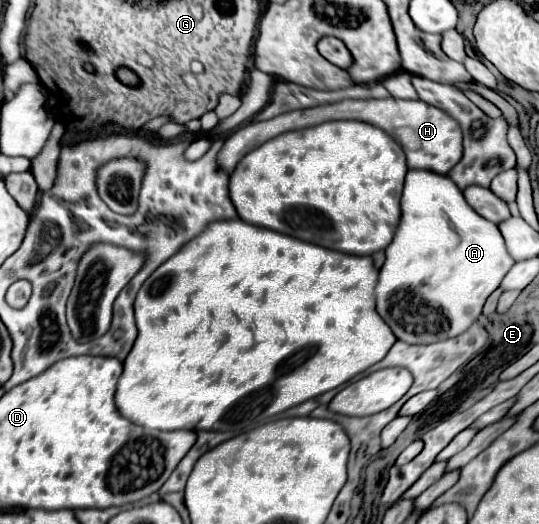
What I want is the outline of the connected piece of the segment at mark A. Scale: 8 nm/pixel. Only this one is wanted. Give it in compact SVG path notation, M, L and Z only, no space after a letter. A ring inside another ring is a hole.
M409 170L407 172L407 178L405 178L405 188L403 188L403 196L401 196L401 222L399 222L399 228L395 232L395 238L393 242L385 248L385 264L381 266L379 270L379 284L375 288L375 296L377 296L377 312L379 316L391 326L393 334L407 342L407 344L431 344L431 342L439 342L441 338L447 340L447 338L453 338L453 336L459 336L463 334L479 316L481 316L481 308L487 300L487 296L499 288L503 276L507 274L507 270L513 266L513 258L509 256L509 252L505 250L505 242L501 238L501 232L499 228L493 224L493 222L487 222L485 218L481 218L477 212L473 212L461 190L451 182L451 178L447 176L441 176L441 174L433 174L433 172L427 172L427 170Z

